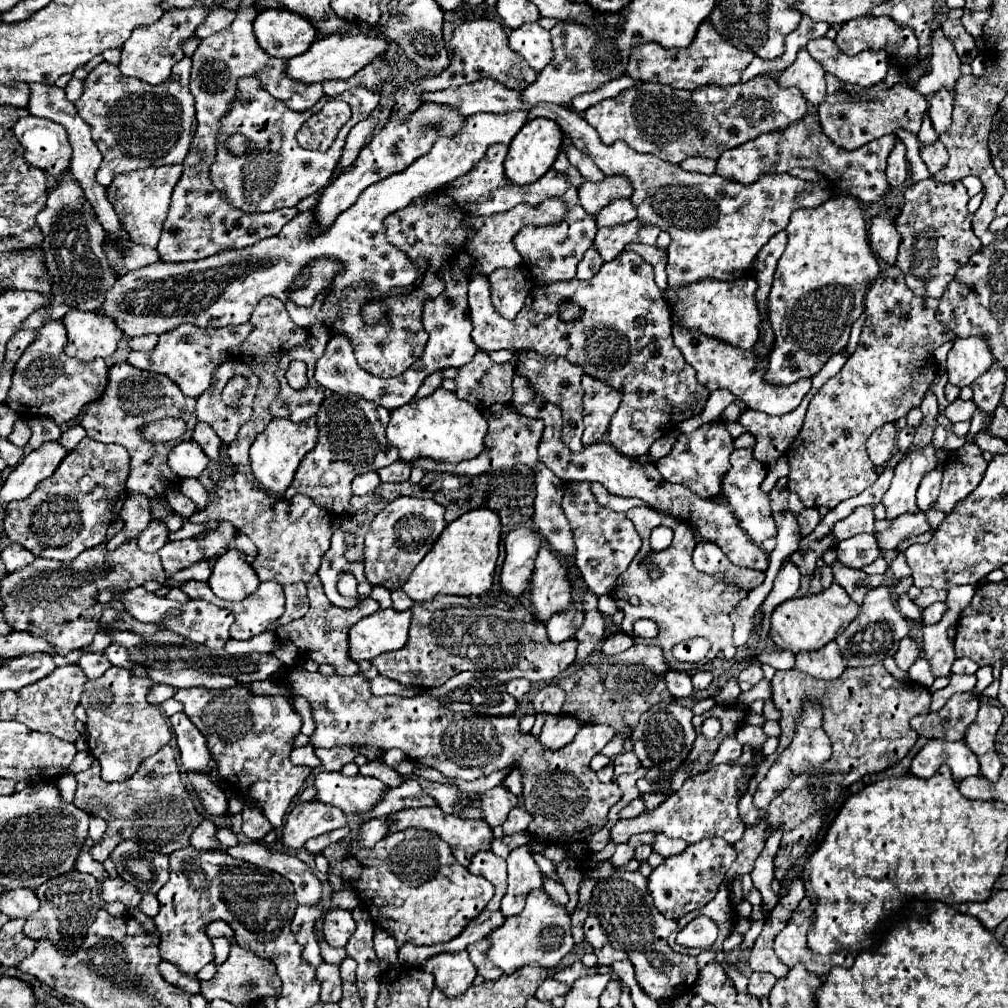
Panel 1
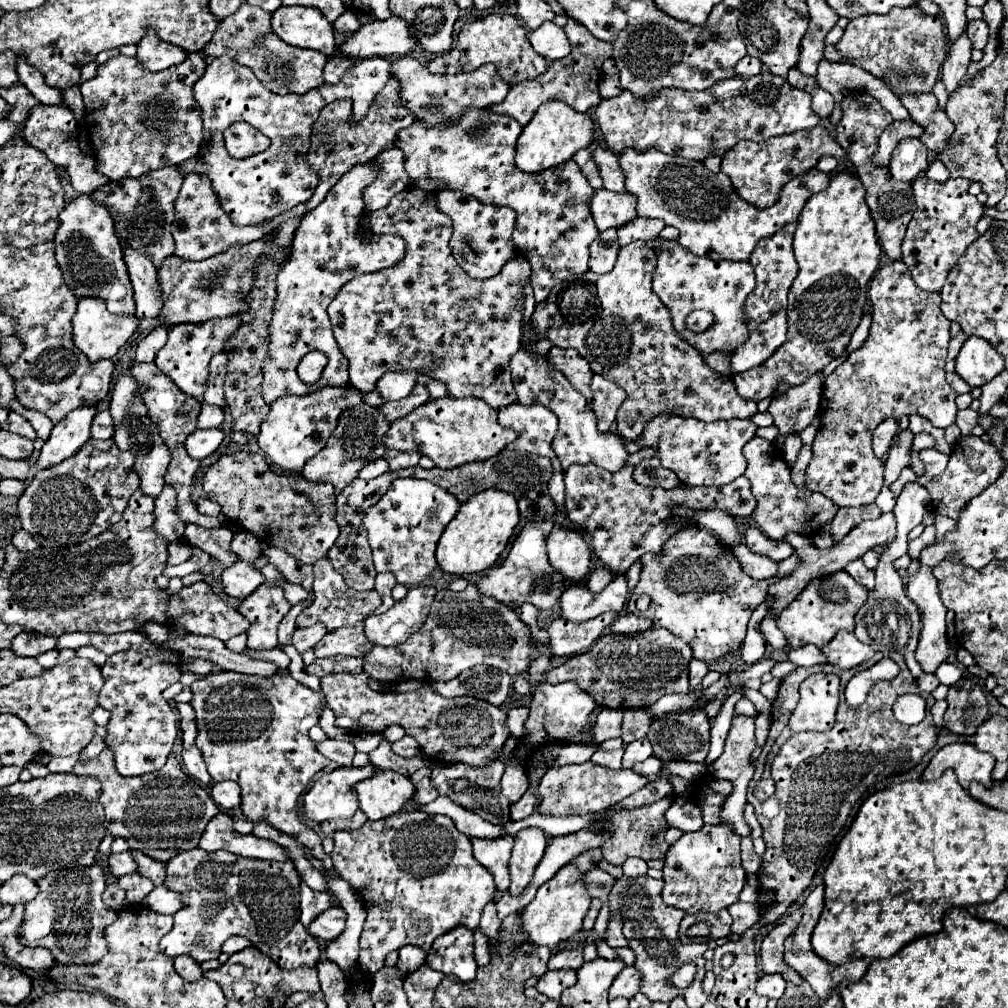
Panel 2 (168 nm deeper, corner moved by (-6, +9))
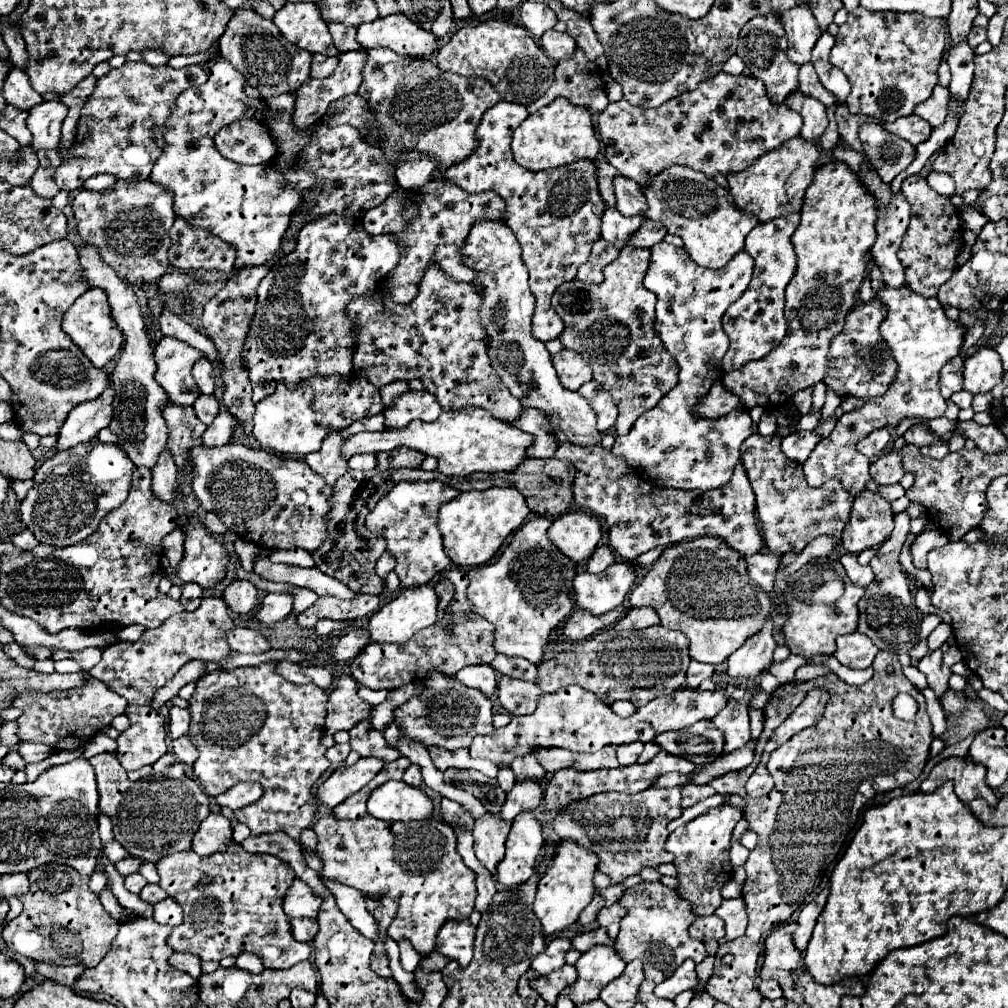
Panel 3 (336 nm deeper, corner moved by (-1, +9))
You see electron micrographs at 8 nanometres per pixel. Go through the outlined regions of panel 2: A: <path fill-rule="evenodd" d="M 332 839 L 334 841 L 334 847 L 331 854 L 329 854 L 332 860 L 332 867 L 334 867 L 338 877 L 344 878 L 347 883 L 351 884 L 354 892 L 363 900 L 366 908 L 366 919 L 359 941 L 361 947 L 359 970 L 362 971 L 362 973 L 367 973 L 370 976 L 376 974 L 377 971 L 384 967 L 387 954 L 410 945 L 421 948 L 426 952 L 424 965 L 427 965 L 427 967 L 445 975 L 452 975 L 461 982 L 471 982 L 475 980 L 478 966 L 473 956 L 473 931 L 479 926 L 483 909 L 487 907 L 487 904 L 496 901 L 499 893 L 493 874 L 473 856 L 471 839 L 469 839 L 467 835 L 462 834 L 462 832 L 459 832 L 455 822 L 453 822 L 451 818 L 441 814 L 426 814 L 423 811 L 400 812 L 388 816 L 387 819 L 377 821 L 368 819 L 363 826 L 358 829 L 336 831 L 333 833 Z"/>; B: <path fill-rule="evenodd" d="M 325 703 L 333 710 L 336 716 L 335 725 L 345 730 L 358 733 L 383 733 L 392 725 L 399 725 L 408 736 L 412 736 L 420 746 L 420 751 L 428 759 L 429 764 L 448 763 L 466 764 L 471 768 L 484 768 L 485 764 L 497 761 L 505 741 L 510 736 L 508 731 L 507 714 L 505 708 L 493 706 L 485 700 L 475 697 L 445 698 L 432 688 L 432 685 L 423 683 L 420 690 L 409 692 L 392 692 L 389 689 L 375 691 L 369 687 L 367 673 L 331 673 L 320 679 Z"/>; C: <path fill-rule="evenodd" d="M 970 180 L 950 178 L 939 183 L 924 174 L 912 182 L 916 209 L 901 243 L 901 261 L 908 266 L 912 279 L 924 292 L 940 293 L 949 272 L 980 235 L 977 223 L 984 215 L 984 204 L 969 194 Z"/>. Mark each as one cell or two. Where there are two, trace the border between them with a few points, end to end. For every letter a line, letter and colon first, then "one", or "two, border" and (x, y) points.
A: two, border (472, 931), (468, 927), (458, 926), (442, 933), (430, 945), (426, 953)
B: one
C: one

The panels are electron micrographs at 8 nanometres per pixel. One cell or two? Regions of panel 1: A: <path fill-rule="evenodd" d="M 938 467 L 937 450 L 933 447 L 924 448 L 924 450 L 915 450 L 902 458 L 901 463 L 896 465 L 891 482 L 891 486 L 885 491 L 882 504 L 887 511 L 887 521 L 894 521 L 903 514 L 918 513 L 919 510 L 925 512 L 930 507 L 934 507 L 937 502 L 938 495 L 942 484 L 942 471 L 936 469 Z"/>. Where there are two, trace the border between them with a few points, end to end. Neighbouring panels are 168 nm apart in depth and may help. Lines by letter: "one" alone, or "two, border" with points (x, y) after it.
A: two, border (935, 467), (921, 478), (916, 488), (915, 500), (916, 505), (920, 509)

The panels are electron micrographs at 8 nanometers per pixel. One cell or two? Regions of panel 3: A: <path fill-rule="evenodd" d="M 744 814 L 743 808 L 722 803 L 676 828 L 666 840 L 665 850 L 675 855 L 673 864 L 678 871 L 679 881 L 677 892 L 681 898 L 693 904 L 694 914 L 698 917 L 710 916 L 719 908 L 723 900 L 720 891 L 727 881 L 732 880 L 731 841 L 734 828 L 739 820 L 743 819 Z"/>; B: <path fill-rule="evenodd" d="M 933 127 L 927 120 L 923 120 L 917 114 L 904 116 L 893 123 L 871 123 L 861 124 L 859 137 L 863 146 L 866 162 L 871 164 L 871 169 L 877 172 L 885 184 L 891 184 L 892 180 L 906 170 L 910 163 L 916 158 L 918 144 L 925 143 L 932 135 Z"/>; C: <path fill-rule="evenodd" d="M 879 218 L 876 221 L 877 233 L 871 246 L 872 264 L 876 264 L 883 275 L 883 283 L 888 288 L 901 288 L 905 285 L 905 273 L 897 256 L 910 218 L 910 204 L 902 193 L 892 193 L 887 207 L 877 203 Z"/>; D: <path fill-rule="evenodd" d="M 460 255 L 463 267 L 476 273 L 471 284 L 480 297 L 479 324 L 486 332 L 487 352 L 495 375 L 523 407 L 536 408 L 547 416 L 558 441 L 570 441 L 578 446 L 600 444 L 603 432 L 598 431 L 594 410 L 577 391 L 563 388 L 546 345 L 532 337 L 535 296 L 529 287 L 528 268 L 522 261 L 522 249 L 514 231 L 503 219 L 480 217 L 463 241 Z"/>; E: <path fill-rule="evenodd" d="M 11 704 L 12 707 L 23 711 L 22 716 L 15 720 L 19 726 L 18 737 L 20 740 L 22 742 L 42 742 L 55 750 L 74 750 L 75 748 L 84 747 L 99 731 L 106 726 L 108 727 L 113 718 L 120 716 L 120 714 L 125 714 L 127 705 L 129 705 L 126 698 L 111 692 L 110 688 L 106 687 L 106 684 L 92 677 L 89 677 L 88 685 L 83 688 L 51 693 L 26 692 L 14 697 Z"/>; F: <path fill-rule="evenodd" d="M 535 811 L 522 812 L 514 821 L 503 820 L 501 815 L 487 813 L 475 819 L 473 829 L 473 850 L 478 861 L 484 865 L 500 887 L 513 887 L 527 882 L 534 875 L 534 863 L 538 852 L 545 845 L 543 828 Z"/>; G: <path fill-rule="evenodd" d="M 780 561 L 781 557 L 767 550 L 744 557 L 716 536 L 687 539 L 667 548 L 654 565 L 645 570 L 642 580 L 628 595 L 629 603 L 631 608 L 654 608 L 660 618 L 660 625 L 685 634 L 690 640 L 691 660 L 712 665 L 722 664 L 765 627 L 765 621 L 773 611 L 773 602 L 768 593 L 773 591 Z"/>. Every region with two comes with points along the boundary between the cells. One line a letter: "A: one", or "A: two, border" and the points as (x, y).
A: one
B: two, border (883, 123), (882, 125), (890, 132), (899, 135), (915, 146)
C: one
D: one
E: one
F: two, border (511, 821), (505, 838), (504, 855), (494, 867), (495, 874)
G: two, border (745, 557), (744, 562), (747, 573), (767, 593)

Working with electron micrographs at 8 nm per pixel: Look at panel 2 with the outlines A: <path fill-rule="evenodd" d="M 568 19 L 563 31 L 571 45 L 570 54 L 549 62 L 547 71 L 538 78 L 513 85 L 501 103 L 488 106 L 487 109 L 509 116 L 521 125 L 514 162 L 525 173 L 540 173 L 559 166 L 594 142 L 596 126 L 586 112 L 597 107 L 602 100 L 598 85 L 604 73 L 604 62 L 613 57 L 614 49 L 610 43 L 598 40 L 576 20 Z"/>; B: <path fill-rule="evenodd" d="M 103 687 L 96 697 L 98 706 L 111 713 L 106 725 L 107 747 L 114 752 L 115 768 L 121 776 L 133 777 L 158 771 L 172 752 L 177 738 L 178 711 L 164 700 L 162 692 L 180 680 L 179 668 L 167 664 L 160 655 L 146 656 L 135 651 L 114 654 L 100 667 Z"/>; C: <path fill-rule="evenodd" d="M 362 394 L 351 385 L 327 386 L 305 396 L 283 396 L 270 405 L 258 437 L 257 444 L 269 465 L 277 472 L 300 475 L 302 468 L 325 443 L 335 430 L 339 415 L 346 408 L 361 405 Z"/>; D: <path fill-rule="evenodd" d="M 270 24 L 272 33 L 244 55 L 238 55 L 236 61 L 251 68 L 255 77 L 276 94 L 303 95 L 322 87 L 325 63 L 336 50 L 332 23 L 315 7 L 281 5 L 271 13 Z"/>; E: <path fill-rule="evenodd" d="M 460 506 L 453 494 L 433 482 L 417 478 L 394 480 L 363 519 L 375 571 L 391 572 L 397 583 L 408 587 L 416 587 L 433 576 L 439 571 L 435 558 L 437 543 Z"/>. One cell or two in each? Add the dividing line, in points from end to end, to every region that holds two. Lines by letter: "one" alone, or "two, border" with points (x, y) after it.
A: two, border (585, 113), (574, 109), (564, 102), (549, 100), (543, 103), (522, 127)
B: one
C: one
D: two, border (272, 33), (291, 45), (316, 49), (328, 58)
E: one

